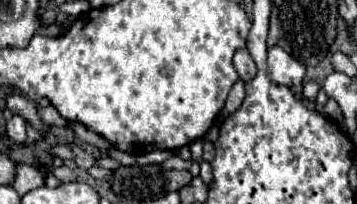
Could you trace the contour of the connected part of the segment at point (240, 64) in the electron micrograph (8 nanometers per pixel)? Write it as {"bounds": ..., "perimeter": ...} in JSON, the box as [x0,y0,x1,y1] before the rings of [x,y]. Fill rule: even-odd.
{"bounds":[233,49,257,83],"perimeter":[[[239,49],[239,51],[235,53],[233,65],[235,65],[235,71],[239,73],[239,77],[241,77],[245,83],[251,81],[251,79],[255,77],[255,73],[257,73],[255,63],[253,63],[253,59],[251,59],[251,55],[249,55],[247,49]]]}

